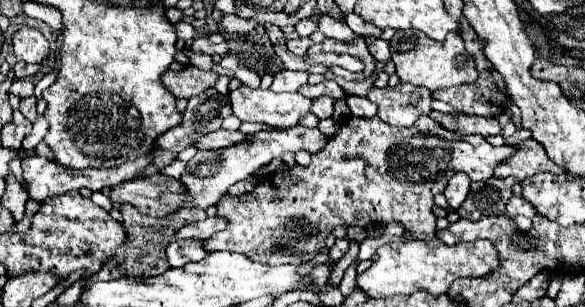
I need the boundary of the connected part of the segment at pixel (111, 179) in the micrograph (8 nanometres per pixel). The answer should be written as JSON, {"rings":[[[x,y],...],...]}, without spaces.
{"rings":[[[150,150],[146,156],[140,156],[138,160],[134,162],[126,162],[118,168],[84,168],[84,170],[74,170],[74,168],[60,168],[60,164],[54,164],[42,156],[28,156],[22,160],[22,170],[24,170],[24,180],[28,184],[28,196],[32,200],[46,200],[50,196],[56,196],[56,194],[64,194],[64,192],[70,192],[70,190],[80,190],[80,188],[90,188],[92,192],[96,190],[102,190],[104,186],[118,186],[126,180],[134,180],[134,178],[142,178],[144,170],[154,162],[154,150]]]}

